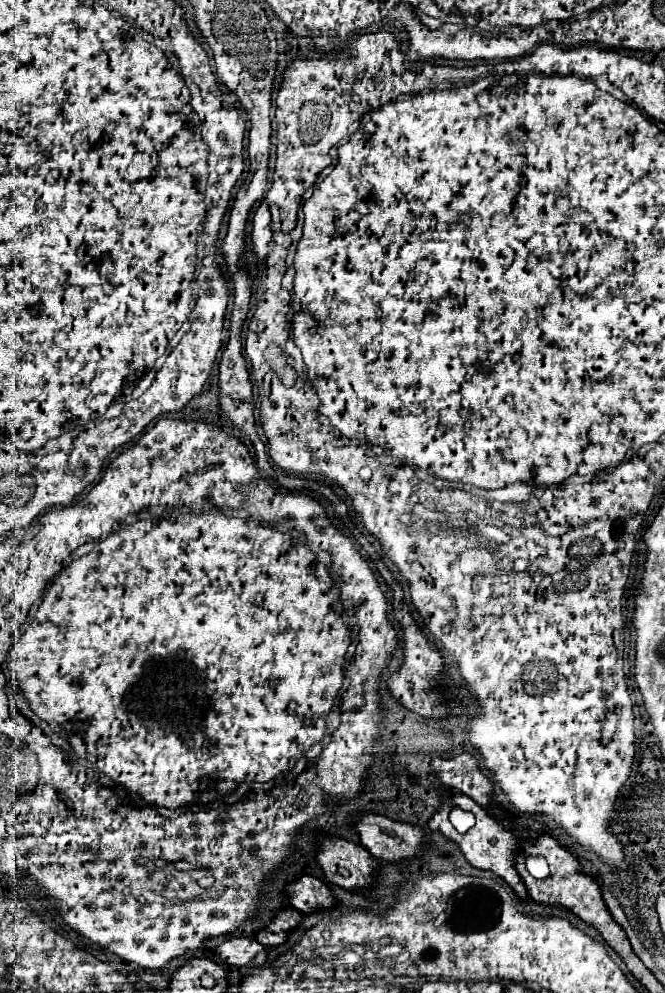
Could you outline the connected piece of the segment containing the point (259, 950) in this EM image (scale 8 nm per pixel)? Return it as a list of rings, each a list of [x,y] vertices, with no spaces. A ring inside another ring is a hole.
[[[227,937],[219,947],[217,955],[237,967],[259,967],[267,961],[267,951],[261,943],[249,937]]]

